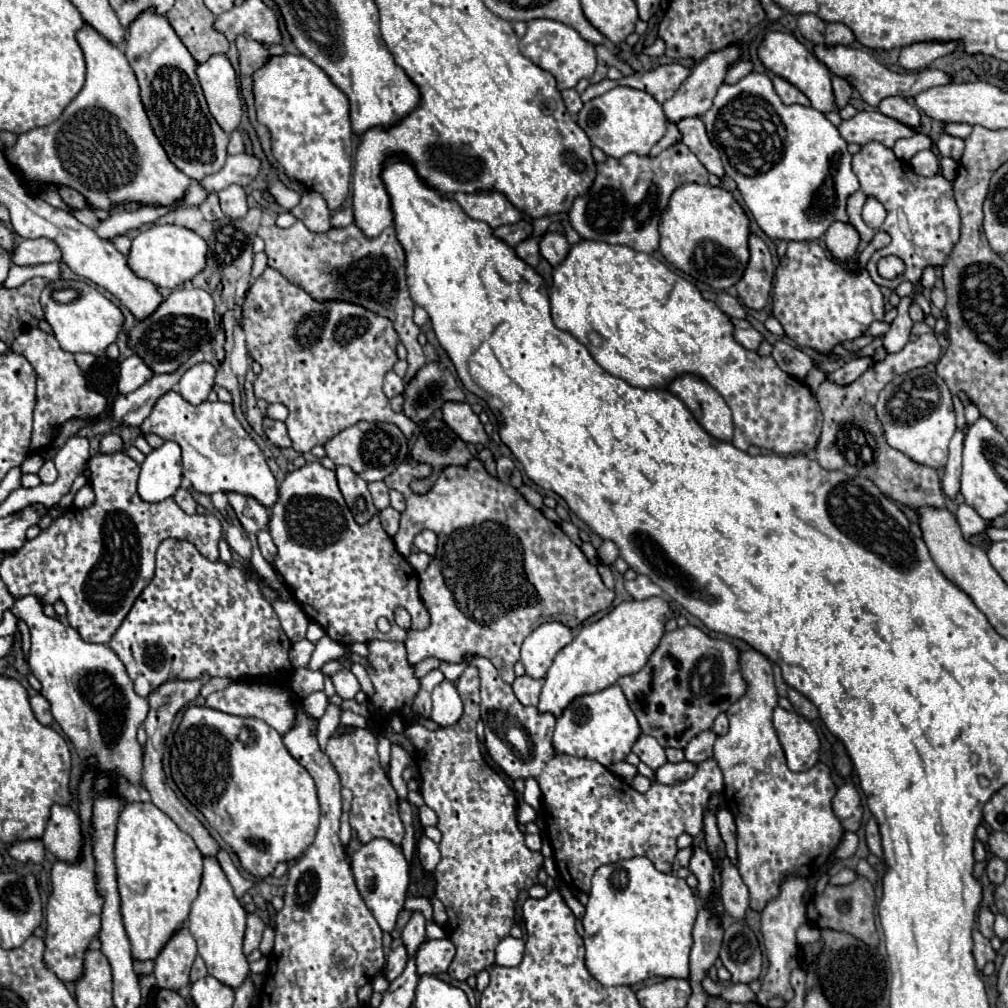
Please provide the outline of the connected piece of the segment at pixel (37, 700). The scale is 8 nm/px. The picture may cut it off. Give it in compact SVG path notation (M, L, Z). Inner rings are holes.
M34 695L34 697L30 697L30 703L32 703L32 711L34 711L34 715L36 715L36 719L42 723L42 725L50 725L52 721L54 721L54 717L52 717L52 713L50 713L50 703L48 703L48 699L44 697L44 695Z

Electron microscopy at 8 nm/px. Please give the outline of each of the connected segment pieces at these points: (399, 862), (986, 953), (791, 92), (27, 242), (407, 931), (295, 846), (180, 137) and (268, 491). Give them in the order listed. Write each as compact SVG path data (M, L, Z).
M352 837L346 847L346 855L356 881L356 889L364 899L366 907L370 909L382 931L392 931L396 925L396 917L404 907L410 883L410 869L402 853L402 847L392 843L390 839L372 839L368 843L360 843L358 837Z
M974 929L974 931L972 931L972 939L974 939L972 955L974 955L976 967L978 967L978 971L980 971L988 961L994 961L996 953L994 953L994 949L990 947L990 941L988 941L984 935L980 935L980 931L978 931L978 929Z
M774 77L772 83L774 83L774 89L776 89L776 93L778 93L778 97L782 99L784 105L794 105L794 103L798 103L798 105L810 105L808 97L802 91L798 91L794 85L790 85L786 79Z
M20 239L12 251L14 265L42 265L60 261L62 253L50 239Z
M412 913L408 925L406 925L404 931L402 931L402 941L404 941L404 947L406 947L410 959L416 955L416 949L418 949L420 943L424 943L424 939L426 939L424 927L426 927L424 915L422 915L422 913Z
M190 707L186 713L184 713L184 719L174 735L174 743L176 743L176 751L172 753L172 777L178 785L178 789L184 793L184 797L194 803L200 813L208 819L210 827L214 827L220 837L232 847L232 851L238 855L240 859L240 865L244 871L248 871L250 875L254 877L268 877L272 875L272 871L276 869L278 863L288 863L288 861L294 861L298 859L306 847L314 841L314 835L316 835L316 829L318 829L318 819L320 819L320 805L318 805L318 797L316 797L316 785L314 785L314 779L310 777L310 773L288 753L288 749L284 747L282 743L282 737L278 731L274 731L270 725L266 725L264 721L260 719L252 719L252 717L236 717L236 715L228 715L228 713L222 713L222 711L216 711L216 709L210 709L210 707Z
M154 9L144 11L128 27L126 59L138 77L142 105L168 159L184 175L196 181L220 171L228 157L226 145L230 137L208 111L202 87L196 77L196 61L174 33L168 19L154 13Z
M168 391L156 401L150 417L140 425L140 433L156 433L164 441L176 441L180 445L184 477L198 493L212 495L216 491L234 491L254 497L268 509L278 499L278 481L266 465L264 453L234 417L234 409L228 403L204 401L200 405L190 405L176 391Z

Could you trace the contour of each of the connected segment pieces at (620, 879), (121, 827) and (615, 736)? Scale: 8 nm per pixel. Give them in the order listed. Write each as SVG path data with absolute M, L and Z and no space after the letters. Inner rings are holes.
M632 857L632 859L624 859L618 863L610 863L610 865L602 865L600 869L596 869L594 877L592 877L592 889L590 889L590 899L586 905L586 915L582 919L584 925L584 947L586 947L586 967L588 971L602 983L602 985L634 985L640 983L648 977L678 977L678 979L688 979L690 977L690 949L692 949L692 927L696 921L696 913L698 913L698 899L694 895L694 891L688 887L686 879L680 879L676 875L666 875L656 871L656 867L652 865L652 861L648 857Z
M126 803L118 817L116 829L116 873L118 873L118 889L122 897L122 917L128 939L132 943L134 959L156 959L160 949L178 931L188 919L190 905L198 895L200 877L202 877L202 853L198 851L192 837L178 829L178 825L160 811L154 803Z
M610 685L598 693L576 697L558 717L554 731L554 749L582 759L596 759L604 767L624 761L640 737L640 725L632 713L624 691L618 685Z

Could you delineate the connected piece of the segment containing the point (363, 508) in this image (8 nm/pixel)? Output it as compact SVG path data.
M346 465L336 469L336 477L338 477L340 491L342 491L342 495L344 495L346 503L348 503L348 507L350 507L356 523L360 523L360 525L368 523L378 513L378 509L372 505L368 483L364 479L360 479Z

